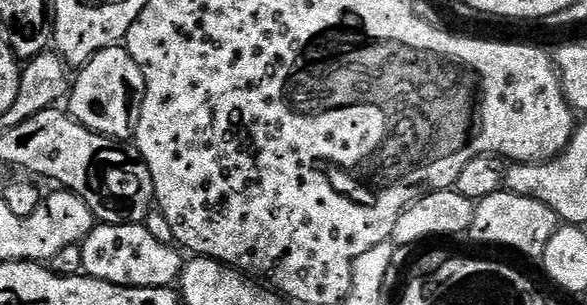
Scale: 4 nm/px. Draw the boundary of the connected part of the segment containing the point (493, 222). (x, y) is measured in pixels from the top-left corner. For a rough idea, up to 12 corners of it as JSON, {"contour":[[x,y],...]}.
{"contour":[[502,188],[474,205],[467,234],[545,256],[557,214]]}

